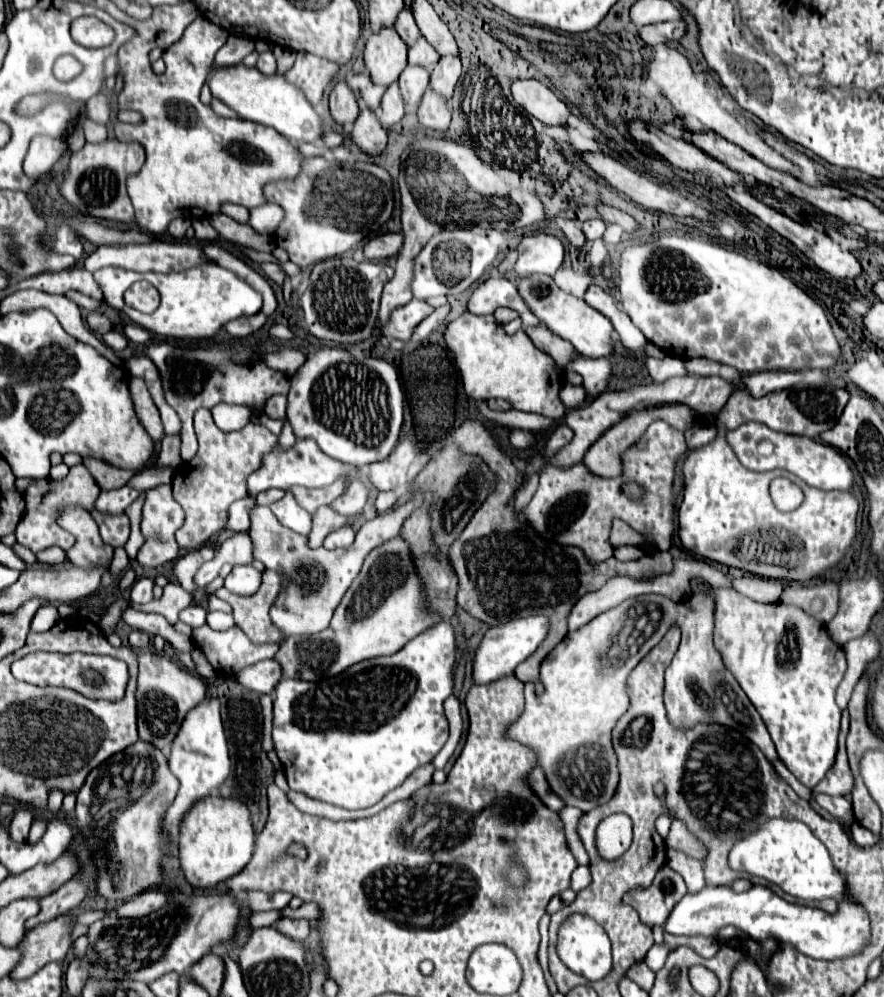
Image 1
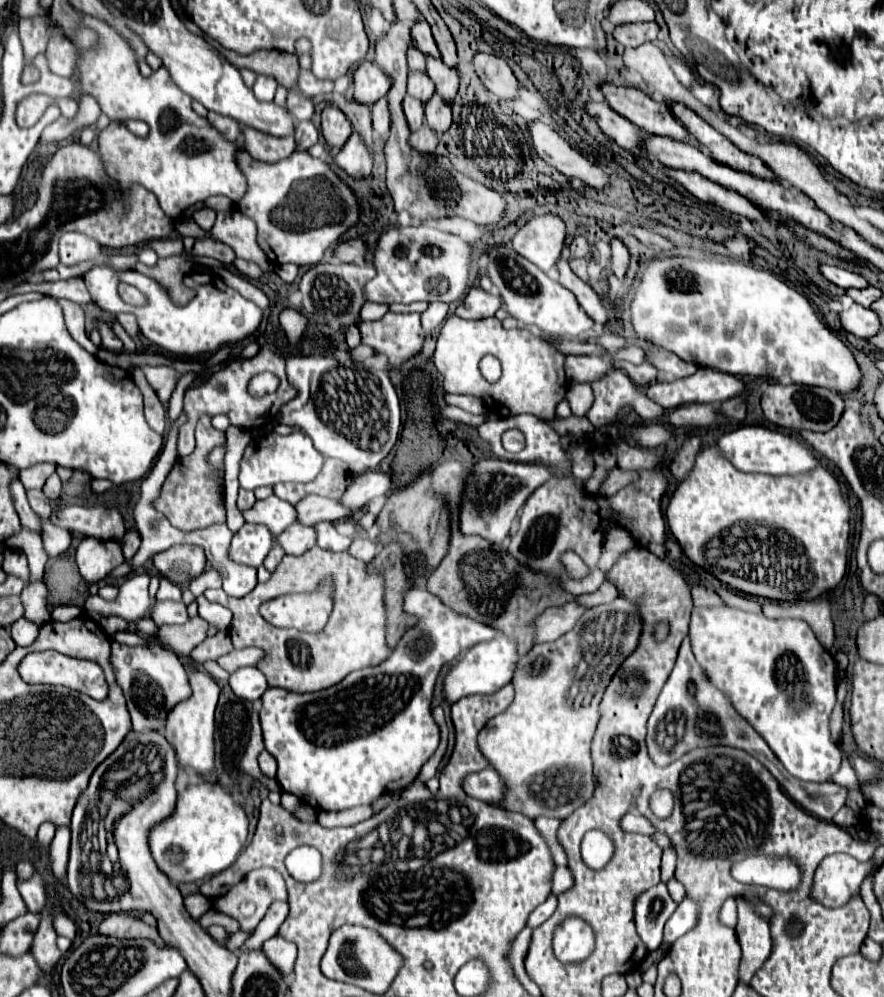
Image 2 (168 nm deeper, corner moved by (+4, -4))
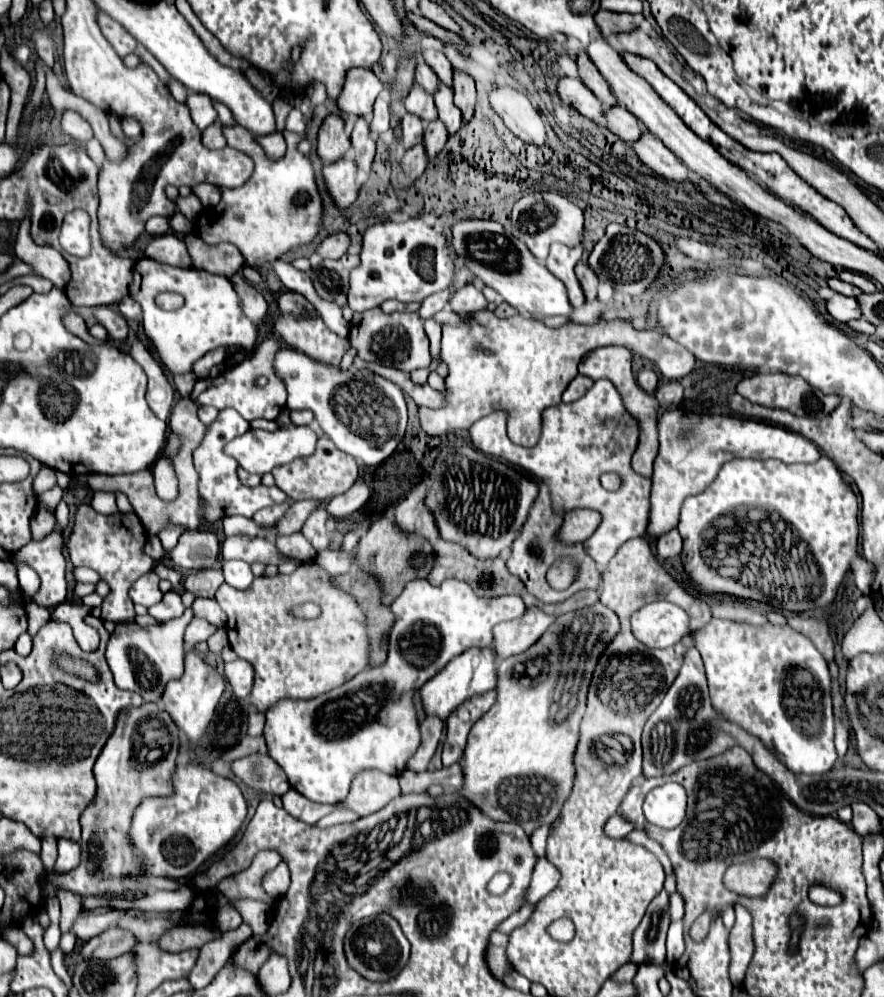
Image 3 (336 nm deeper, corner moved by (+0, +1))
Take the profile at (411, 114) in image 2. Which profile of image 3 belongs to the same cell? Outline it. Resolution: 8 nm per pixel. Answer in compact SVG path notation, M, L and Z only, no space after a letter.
M406 113L402 119L402 147L410 149L418 145L424 137L424 125L422 119L414 113Z

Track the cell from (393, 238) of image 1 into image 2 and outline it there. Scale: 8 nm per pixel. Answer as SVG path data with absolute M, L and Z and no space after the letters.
M360 238L354 240L344 240L334 248L334 258L338 258L340 262L354 262L354 260L362 260L364 256L364 242Z

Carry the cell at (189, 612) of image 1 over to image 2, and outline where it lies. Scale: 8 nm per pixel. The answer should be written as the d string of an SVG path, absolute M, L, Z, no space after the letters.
M154 602L150 610L150 618L162 626L162 624L184 624L188 620L186 606L182 602Z

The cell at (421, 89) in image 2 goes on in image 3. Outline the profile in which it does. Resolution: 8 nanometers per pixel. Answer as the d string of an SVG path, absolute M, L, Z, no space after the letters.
M414 85L412 87L412 91L408 93L408 97L406 97L406 109L410 111L410 113L418 113L418 117L422 117L422 121L432 121L432 119L436 119L436 105L434 105L434 97L426 91L426 89L422 89L420 85Z

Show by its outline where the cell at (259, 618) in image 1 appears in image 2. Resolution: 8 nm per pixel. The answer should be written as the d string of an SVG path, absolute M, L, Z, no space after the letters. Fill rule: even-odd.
M314 546L302 556L284 556L278 570L264 584L258 584L250 594L242 598L226 596L224 590L206 590L210 602L226 606L234 616L230 624L230 638L234 648L256 646L264 650L258 670L266 676L270 688L284 688L290 692L306 694L318 692L338 684L350 672L360 668L378 666L390 656L386 646L386 610L384 610L384 580L380 574L368 574L366 564L352 558L348 552L330 552ZM326 576L332 578L332 614L328 626L318 634L306 634L300 630L282 630L266 622L258 608L262 602L298 592L314 592Z

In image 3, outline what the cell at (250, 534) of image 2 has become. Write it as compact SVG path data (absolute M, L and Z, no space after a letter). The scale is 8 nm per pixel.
M288 501L286 505L272 505L270 509L262 509L262 511L258 511L256 515L254 515L254 521L260 525L260 527L264 527L264 529L274 529L276 527L276 523L280 521L280 517L286 513L286 509L290 507L290 503L292 501Z

